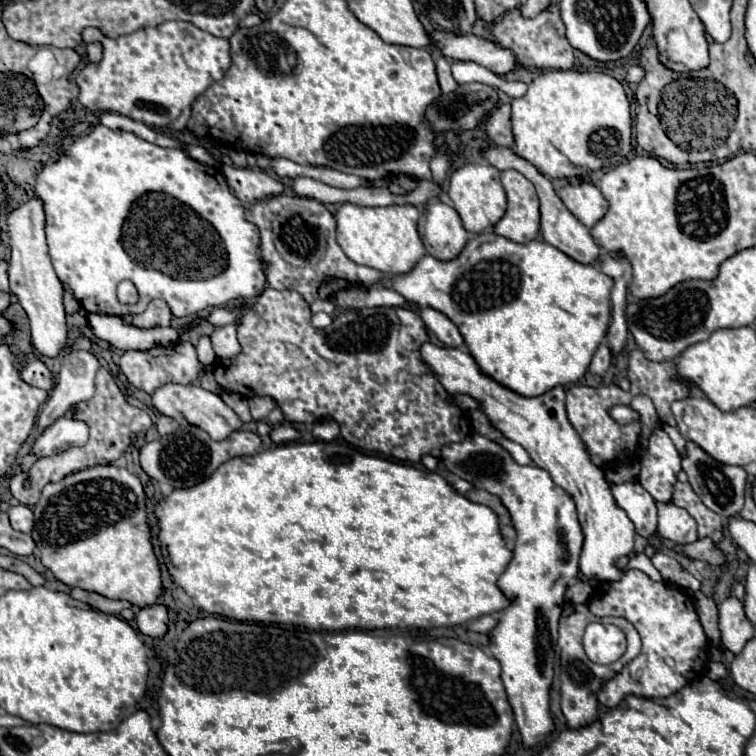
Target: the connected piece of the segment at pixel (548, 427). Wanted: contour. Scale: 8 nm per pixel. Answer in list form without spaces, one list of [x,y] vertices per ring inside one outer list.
[[[431,342],[421,346],[423,360],[431,366],[439,382],[447,388],[449,394],[469,394],[479,404],[481,410],[489,416],[491,424],[509,440],[521,444],[531,460],[547,470],[557,486],[561,486],[575,502],[579,524],[583,528],[583,548],[579,558],[579,570],[585,578],[593,578],[597,582],[615,582],[623,578],[623,570],[617,566],[621,556],[629,556],[633,552],[635,526],[629,520],[627,512],[617,506],[611,484],[605,478],[603,468],[595,466],[585,442],[571,426],[565,414],[565,390],[563,386],[555,386],[541,396],[519,396],[507,386],[495,382],[491,376],[483,374],[469,352],[461,348],[439,348]]]

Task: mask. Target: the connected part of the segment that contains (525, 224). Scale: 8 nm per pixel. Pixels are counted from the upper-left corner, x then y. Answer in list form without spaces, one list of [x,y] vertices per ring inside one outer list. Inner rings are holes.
[[[503,170],[501,182],[507,192],[507,212],[493,226],[493,232],[527,244],[539,234],[539,200],[535,186],[517,170]]]

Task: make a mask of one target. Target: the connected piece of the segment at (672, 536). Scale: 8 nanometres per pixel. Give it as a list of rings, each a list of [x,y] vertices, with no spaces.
[[[657,502],[659,526],[657,532],[661,538],[673,540],[675,544],[691,544],[697,540],[697,522],[689,516],[685,508],[675,506],[673,502]]]

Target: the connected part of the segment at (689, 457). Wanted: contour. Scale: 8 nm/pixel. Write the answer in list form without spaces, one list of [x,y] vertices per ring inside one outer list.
[[[687,442],[687,452],[681,458],[681,466],[685,474],[689,476],[689,484],[697,492],[697,496],[703,500],[707,508],[721,514],[723,518],[739,514],[743,508],[743,496],[745,496],[745,484],[747,484],[747,472],[741,466],[727,466],[711,458],[703,448],[699,448],[695,442]]]

